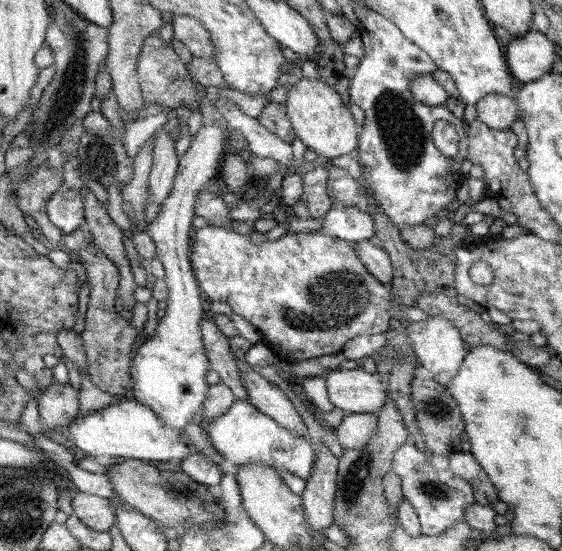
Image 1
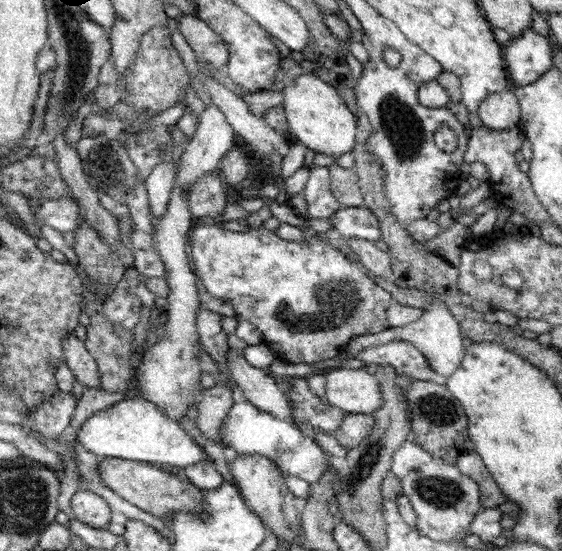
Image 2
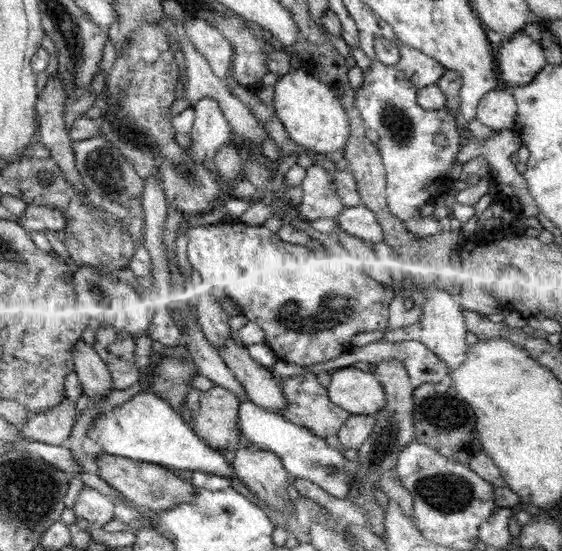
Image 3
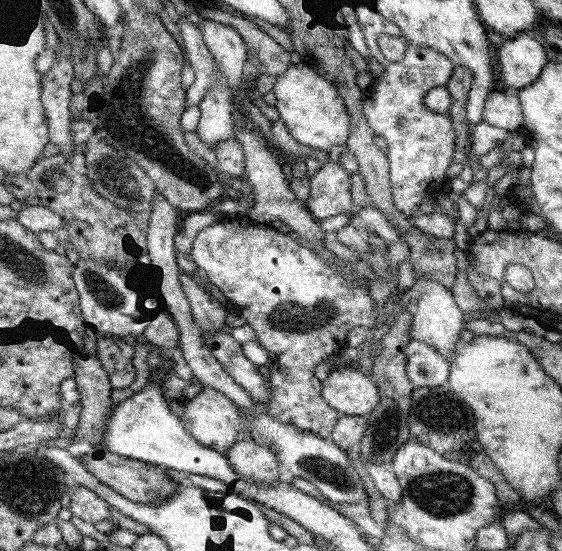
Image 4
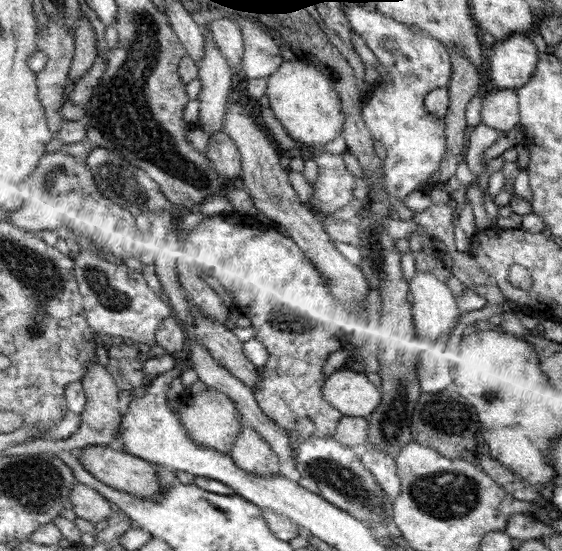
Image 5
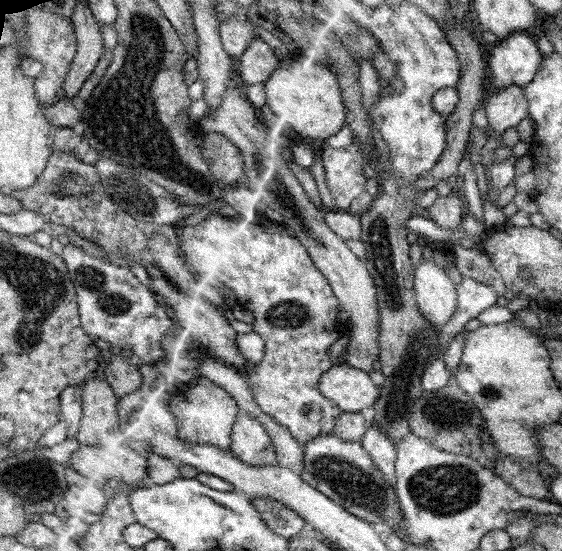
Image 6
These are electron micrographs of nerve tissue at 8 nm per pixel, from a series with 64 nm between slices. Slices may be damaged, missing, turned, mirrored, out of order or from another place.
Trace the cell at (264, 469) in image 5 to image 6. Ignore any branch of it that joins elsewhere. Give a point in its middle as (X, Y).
(251, 441)

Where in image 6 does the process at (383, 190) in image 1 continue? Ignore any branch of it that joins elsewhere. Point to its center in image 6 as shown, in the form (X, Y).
(422, 55)

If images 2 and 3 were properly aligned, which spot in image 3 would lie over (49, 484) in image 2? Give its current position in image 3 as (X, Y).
(54, 484)

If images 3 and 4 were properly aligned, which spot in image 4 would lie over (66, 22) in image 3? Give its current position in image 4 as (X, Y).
(71, 22)

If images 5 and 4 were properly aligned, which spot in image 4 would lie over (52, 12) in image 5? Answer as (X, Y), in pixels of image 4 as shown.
(55, 13)

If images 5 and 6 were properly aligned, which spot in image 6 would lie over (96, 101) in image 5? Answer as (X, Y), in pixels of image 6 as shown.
(97, 106)

